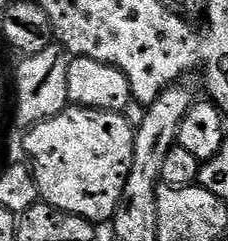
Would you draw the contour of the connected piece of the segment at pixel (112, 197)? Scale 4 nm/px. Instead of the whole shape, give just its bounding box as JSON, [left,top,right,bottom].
[23,107,136,223]

